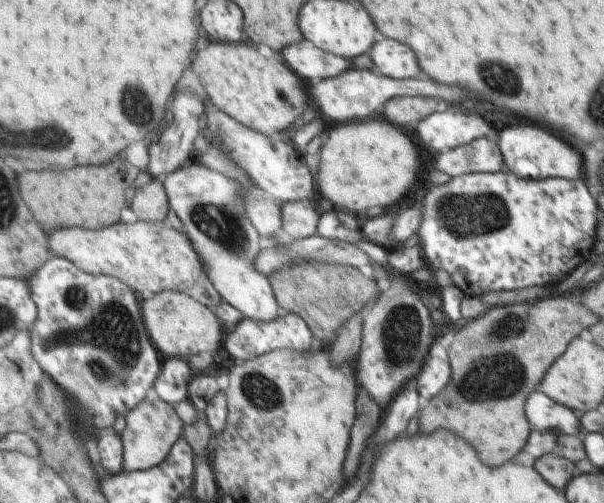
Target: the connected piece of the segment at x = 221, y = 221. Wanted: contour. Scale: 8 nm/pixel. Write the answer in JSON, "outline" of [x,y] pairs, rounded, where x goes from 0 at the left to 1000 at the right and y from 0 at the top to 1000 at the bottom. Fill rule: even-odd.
{"outline":[[[323,312],[293,340],[273,350],[270,364],[280,394],[280,408],[305,441],[308,465],[311,465],[311,473],[318,473],[318,485],[336,521],[344,553],[371,596],[397,616],[404,630],[429,638],[462,634],[470,618],[459,598],[447,555],[425,531],[425,515],[437,495],[439,483],[430,471],[432,459],[424,457],[424,449],[414,441],[414,433],[407,431],[406,370],[394,356],[333,324]]]}

